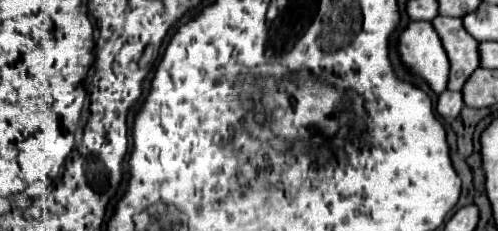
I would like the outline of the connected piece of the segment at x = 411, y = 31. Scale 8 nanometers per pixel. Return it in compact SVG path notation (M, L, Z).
M411 21L401 33L397 49L401 61L423 77L437 95L447 89L449 59L431 23Z

